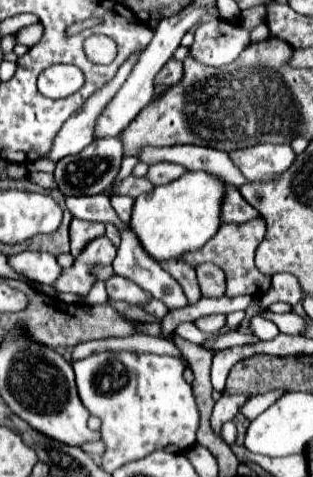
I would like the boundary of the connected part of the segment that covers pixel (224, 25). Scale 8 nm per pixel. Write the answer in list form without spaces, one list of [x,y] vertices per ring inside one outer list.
[[[210,19],[198,27],[196,35],[196,59],[222,67],[232,63],[240,51],[250,43],[250,31],[238,21]]]

